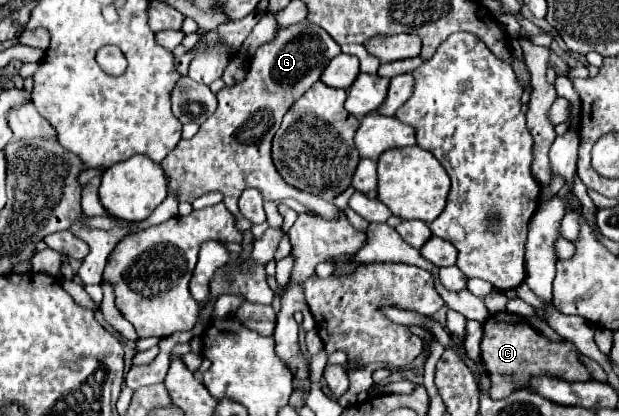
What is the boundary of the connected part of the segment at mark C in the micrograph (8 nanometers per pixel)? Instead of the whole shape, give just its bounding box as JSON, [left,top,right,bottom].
[482,312,588,400]

